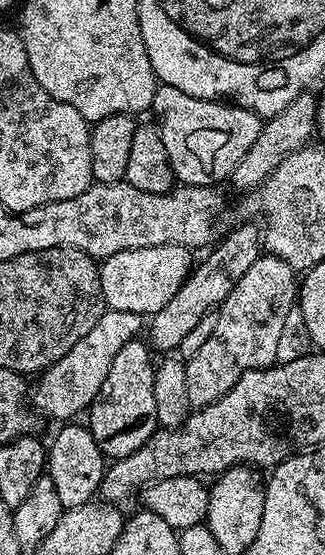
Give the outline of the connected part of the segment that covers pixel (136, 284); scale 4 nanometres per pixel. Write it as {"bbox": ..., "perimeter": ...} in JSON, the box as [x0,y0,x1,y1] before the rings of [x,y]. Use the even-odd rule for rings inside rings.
{"bbox":[100,245,193,315],"perimeter":[[[158,245],[129,251],[117,251],[100,264],[103,304],[113,311],[133,311],[150,315],[161,311],[173,295],[187,282],[193,268],[192,250],[183,245]]]}

